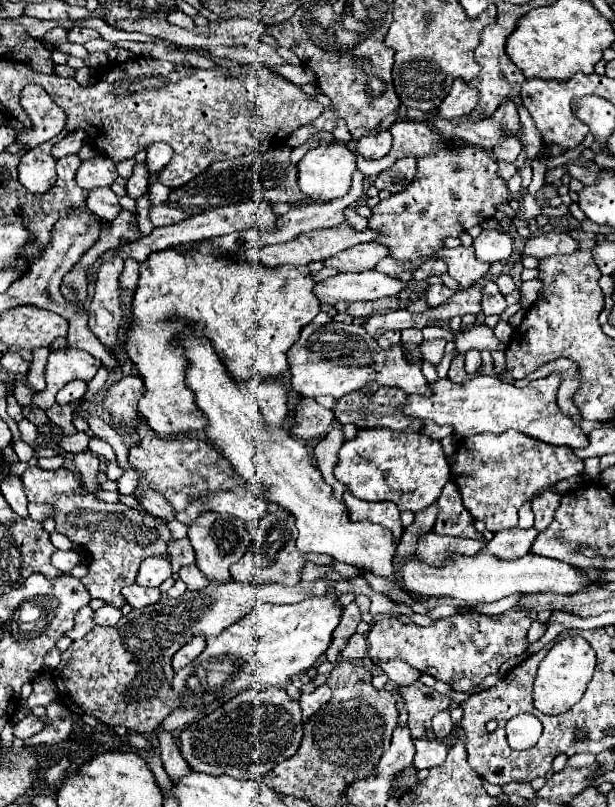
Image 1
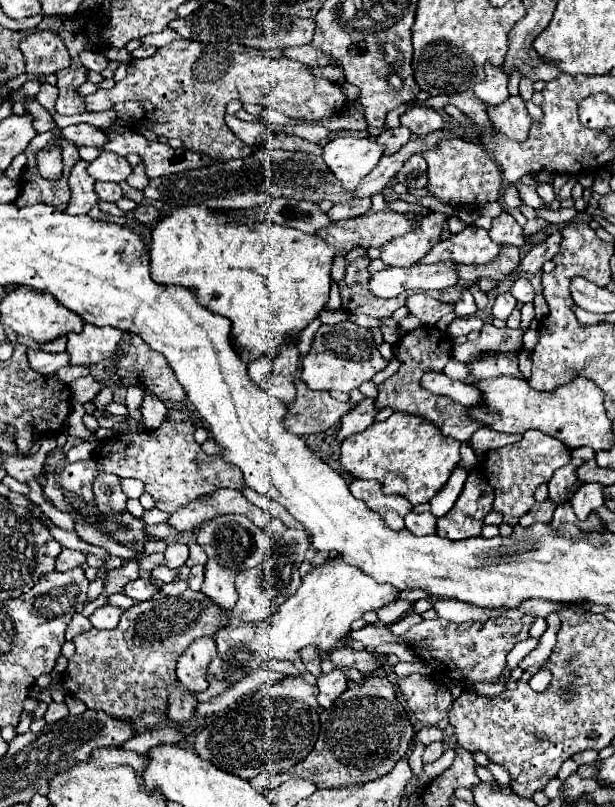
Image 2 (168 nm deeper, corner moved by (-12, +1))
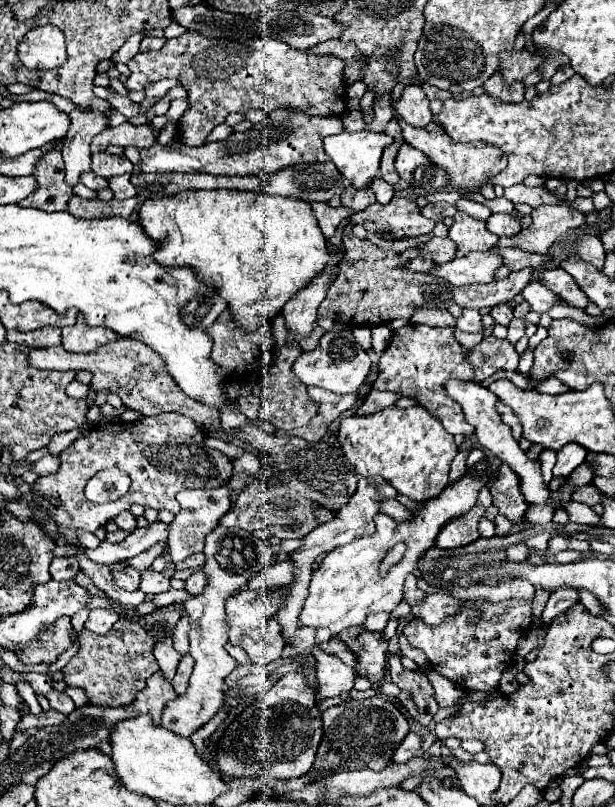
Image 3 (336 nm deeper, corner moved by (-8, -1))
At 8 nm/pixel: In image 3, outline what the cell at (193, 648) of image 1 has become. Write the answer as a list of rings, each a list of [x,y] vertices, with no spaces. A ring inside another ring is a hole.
[[[182,656],[180,660],[180,666],[178,666],[178,672],[172,680],[172,686],[176,690],[178,696],[182,696],[188,688],[188,680],[190,680],[190,674],[192,674],[192,668],[194,668],[194,658],[192,656]]]

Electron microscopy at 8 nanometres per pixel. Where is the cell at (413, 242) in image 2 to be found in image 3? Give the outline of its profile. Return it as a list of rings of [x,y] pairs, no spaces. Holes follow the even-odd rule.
[[[448,236],[446,238],[432,238],[430,242],[420,244],[418,248],[422,250],[422,256],[432,258],[436,264],[444,264],[444,262],[454,260],[456,252],[458,252],[458,246]]]

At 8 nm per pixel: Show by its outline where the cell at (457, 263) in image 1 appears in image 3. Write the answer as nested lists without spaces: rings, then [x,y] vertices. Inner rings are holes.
[[[456,212],[448,236],[458,244],[458,256],[492,250],[498,242],[498,236],[486,230],[484,220],[476,220],[464,212]]]

